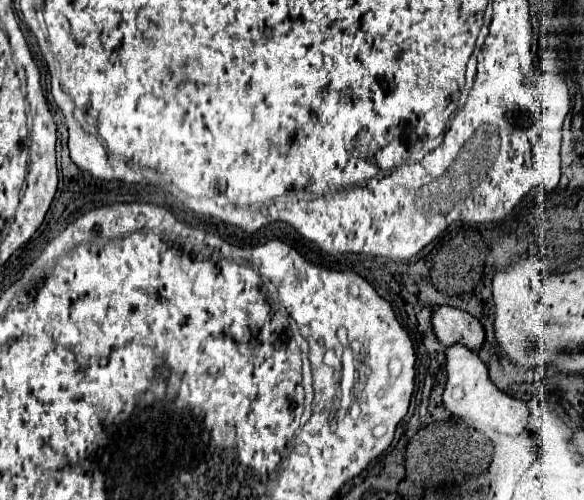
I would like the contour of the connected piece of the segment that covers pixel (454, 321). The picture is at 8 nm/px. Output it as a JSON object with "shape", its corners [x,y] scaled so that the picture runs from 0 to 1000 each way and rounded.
{"shape":[[[772,612],[741,616],[741,660],[759,692],[793,688],[803,700],[820,704],[830,684],[830,660],[824,644],[803,624]]]}

